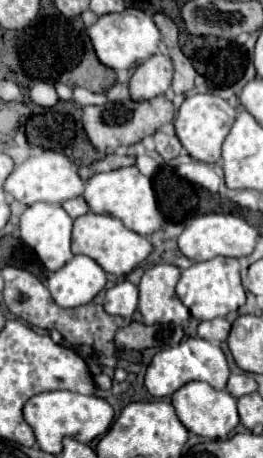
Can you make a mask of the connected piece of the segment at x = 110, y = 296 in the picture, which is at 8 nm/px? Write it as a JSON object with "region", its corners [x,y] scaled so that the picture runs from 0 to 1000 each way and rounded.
{"region":[[[456,614],[403,635],[395,653],[403,683],[494,697],[517,670],[525,670],[525,627],[502,622],[494,614]]]}

